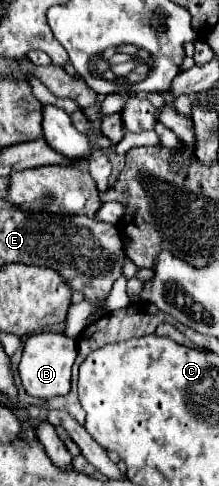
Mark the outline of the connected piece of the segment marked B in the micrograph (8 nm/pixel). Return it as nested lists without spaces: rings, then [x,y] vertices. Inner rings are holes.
[[[33,333],[25,341],[23,357],[19,363],[19,377],[21,385],[27,395],[35,399],[51,399],[57,395],[67,395],[71,389],[71,367],[77,357],[77,341],[69,339],[67,335],[61,333]]]

